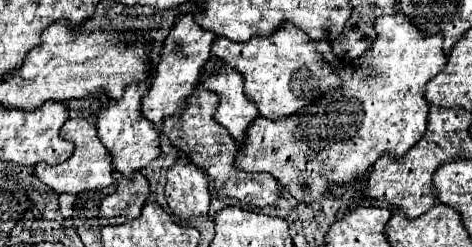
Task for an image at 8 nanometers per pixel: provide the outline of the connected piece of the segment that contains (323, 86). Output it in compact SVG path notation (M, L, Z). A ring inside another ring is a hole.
M291 24L281 26L281 30L267 38L251 38L249 42L239 44L217 38L211 46L211 54L243 74L247 98L253 100L261 116L269 120L287 118L341 84L339 66L335 64L337 56L331 52L331 44L309 40Z

